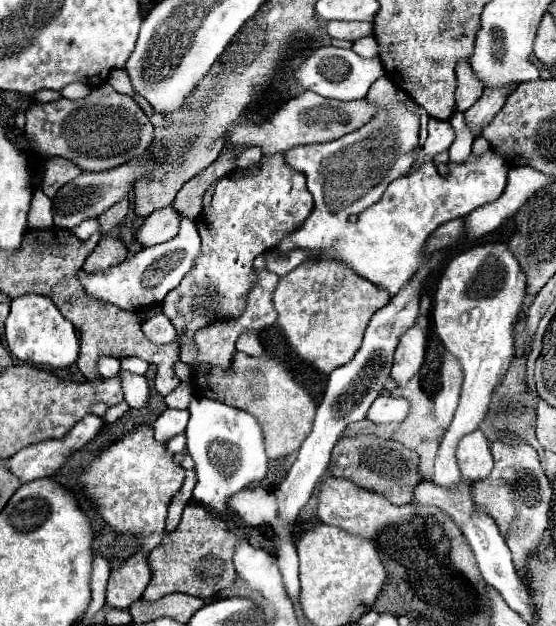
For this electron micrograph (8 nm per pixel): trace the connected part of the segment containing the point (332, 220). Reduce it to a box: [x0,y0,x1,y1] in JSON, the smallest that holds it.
[274,78,508,296]

